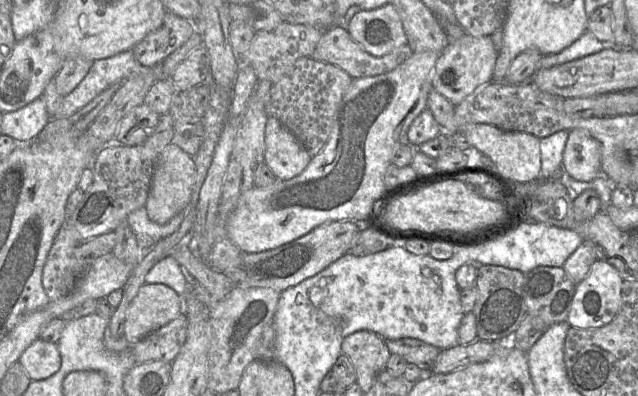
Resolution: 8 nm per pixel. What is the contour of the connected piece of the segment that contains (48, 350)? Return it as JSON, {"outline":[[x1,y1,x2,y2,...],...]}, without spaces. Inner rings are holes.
{"outline":[[37,339,24,350,18,362,31,380,43,380,60,369,61,356,57,343]]}

